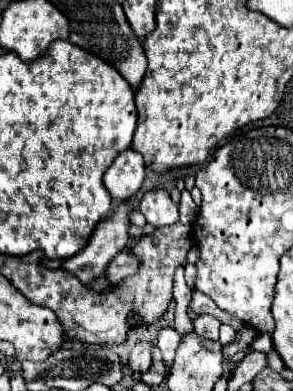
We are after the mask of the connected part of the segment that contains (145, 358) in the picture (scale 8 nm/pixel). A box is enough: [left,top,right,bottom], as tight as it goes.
[126,342,152,372]

